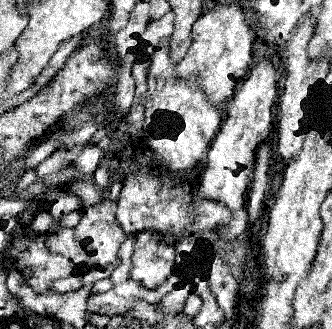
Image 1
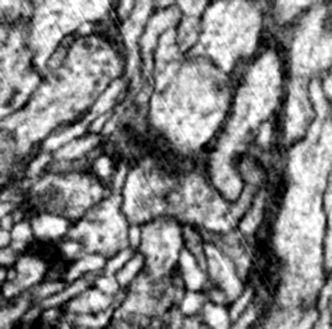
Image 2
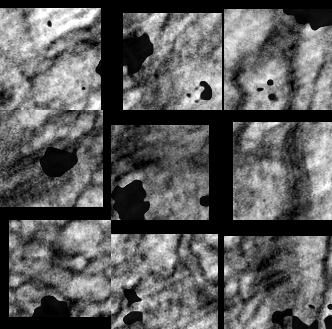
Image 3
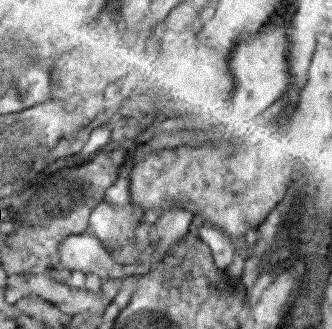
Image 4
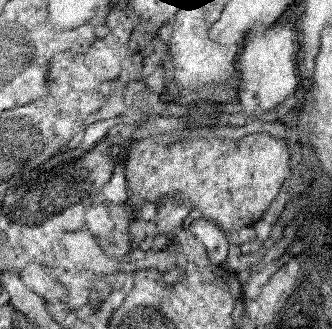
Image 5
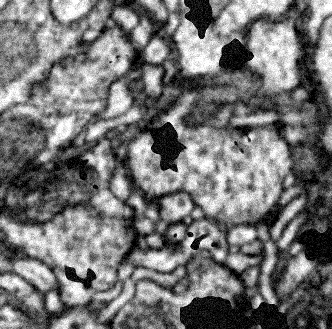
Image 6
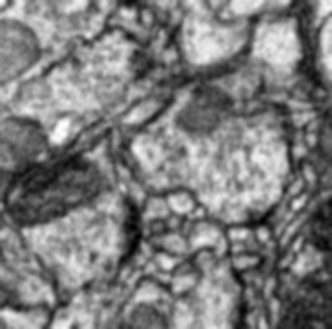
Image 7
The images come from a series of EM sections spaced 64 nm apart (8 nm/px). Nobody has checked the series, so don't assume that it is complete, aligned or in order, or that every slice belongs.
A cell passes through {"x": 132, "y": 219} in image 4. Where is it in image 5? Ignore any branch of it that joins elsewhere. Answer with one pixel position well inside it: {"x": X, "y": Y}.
{"x": 98, "y": 220}

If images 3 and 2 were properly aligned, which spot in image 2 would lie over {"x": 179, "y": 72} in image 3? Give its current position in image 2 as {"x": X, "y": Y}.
{"x": 167, "y": 60}

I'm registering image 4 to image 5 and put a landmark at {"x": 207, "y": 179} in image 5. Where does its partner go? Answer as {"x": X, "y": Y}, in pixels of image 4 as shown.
{"x": 213, "y": 182}

